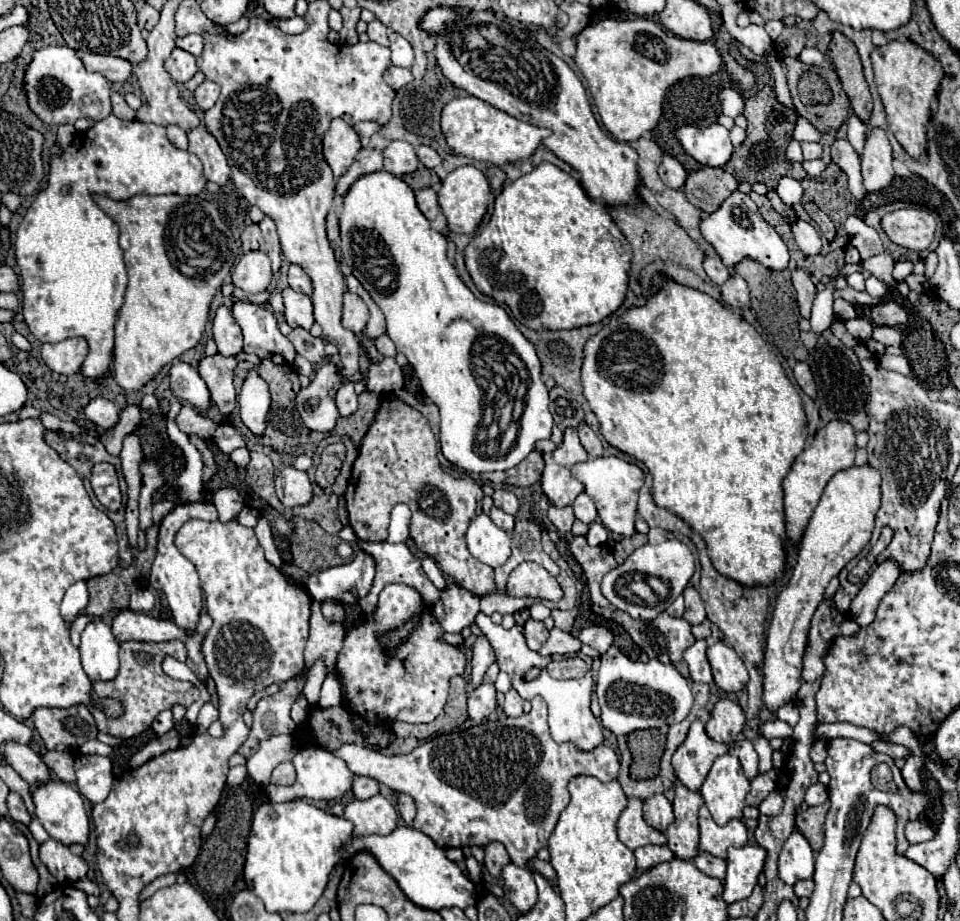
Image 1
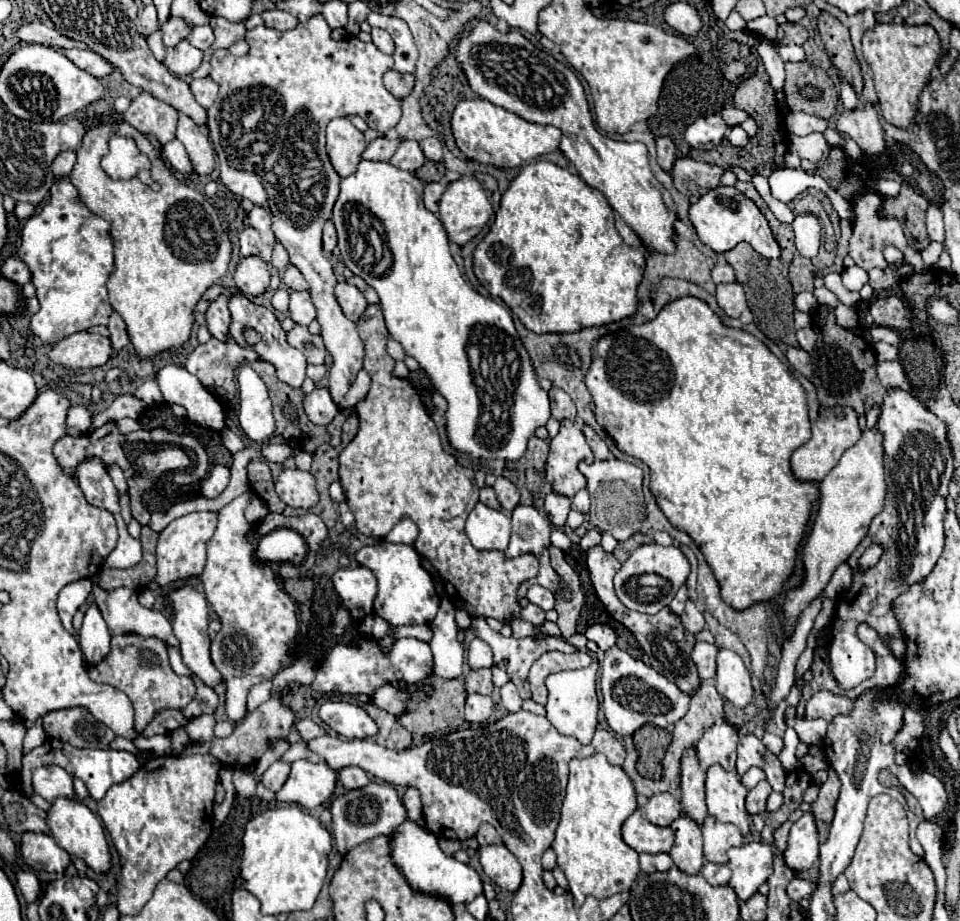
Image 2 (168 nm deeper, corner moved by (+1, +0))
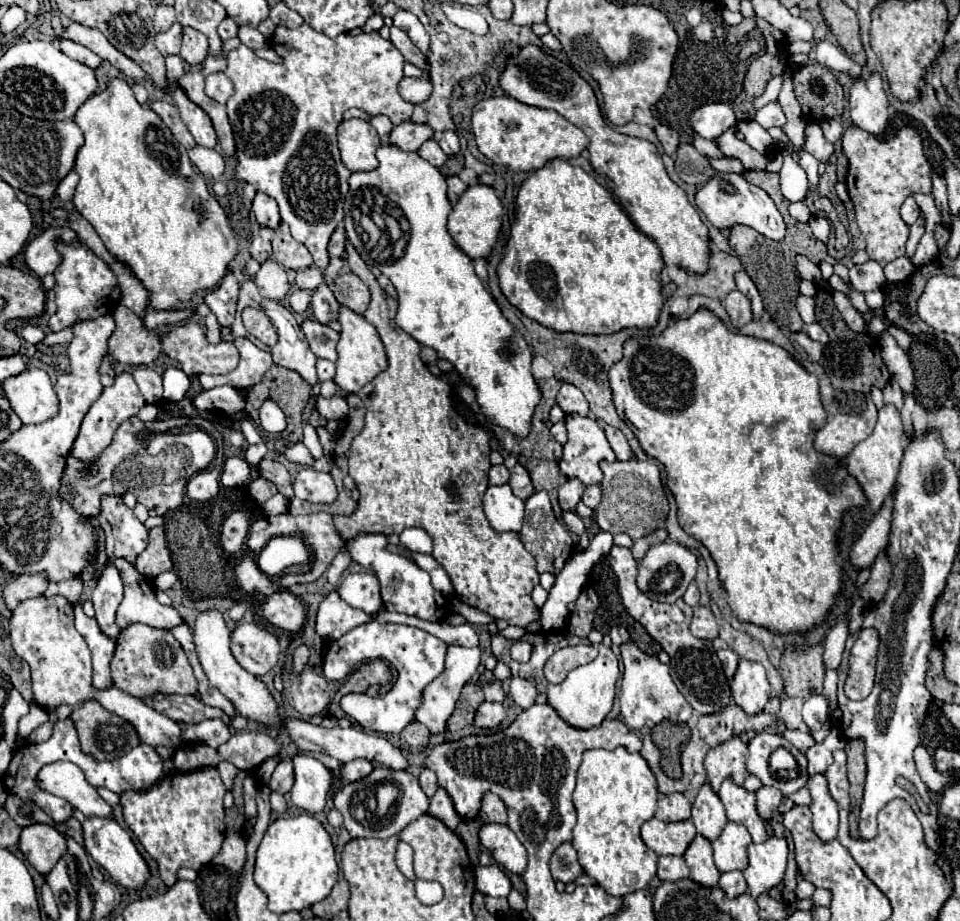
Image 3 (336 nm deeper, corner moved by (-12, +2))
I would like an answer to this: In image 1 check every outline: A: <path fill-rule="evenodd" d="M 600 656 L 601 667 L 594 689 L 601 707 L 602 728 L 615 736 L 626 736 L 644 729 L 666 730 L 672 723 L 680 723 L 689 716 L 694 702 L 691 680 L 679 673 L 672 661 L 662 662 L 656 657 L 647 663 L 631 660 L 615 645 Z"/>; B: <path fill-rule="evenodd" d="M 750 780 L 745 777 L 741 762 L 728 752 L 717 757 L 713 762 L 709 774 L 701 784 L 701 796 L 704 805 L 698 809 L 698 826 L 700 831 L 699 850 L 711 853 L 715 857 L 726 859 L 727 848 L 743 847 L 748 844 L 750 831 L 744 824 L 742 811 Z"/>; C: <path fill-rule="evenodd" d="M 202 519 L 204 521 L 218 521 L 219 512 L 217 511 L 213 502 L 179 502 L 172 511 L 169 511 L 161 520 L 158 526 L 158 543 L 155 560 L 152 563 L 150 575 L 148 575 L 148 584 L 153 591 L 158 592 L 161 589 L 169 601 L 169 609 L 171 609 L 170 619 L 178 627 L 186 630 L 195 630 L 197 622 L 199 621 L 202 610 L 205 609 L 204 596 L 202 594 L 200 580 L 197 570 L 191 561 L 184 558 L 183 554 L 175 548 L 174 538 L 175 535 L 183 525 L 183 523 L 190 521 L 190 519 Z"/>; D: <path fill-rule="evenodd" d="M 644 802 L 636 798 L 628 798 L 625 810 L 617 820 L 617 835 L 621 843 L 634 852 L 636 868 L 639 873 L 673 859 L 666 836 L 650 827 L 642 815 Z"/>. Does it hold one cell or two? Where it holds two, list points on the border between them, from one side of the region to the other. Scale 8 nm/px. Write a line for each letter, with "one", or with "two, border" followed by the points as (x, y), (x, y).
A: one
B: two, border (704, 803), (712, 818), (719, 825), (724, 824), (730, 818), (738, 817), (742, 819)
C: one
D: two, border (665, 844), (644, 844), (639, 846), (634, 852)

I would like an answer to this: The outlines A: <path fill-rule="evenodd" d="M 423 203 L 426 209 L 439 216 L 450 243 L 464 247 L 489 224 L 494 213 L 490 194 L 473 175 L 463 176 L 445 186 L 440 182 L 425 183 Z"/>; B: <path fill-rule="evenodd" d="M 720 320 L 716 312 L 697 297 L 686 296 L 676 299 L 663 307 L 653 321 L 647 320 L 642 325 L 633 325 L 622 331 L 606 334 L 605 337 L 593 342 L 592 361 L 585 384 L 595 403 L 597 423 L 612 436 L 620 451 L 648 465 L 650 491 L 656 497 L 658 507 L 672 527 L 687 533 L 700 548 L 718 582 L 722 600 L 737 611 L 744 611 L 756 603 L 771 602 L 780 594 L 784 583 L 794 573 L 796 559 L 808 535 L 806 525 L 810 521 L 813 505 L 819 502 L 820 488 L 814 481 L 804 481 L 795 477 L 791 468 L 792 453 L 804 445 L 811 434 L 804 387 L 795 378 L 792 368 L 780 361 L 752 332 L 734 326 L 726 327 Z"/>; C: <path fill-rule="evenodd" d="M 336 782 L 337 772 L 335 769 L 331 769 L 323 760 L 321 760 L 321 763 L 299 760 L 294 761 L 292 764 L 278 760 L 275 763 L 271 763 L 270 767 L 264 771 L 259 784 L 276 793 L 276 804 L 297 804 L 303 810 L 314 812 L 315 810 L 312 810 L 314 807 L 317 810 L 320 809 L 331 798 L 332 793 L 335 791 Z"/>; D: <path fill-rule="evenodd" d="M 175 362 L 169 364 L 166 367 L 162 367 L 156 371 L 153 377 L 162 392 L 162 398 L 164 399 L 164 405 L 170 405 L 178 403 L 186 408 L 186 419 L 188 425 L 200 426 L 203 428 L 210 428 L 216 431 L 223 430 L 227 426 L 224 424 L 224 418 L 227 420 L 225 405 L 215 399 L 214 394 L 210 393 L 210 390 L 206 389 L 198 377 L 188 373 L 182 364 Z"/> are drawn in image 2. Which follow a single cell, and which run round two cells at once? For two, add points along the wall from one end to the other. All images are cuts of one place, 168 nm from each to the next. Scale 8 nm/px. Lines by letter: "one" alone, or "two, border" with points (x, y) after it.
A: two, border (446, 186), (438, 202), (438, 214)
B: one
C: two, border (290, 764), (287, 778), (276, 793)
D: one

